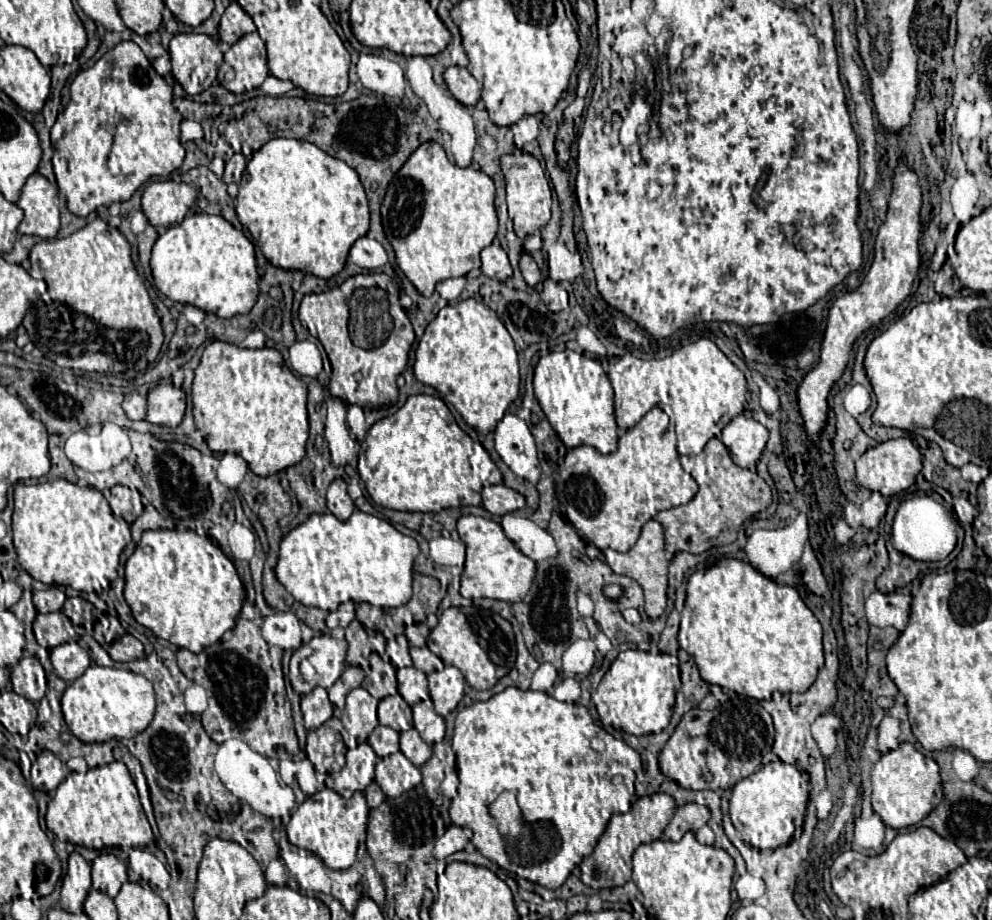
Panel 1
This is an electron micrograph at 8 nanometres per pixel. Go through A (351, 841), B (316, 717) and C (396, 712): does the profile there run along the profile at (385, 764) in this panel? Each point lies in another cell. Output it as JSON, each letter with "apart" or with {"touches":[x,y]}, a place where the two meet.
{"A":"apart","B":"apart","C":"apart"}

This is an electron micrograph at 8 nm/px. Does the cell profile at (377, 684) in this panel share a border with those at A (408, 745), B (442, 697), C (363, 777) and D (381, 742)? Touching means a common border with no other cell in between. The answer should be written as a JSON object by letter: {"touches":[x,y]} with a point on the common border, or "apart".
{"A":"apart","B":"apart","C":"apart","D":"apart"}

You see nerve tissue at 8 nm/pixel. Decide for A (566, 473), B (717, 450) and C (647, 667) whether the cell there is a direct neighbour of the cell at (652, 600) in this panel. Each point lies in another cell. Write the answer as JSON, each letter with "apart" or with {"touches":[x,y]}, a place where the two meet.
{"A":{"touches":[635,541]},"B":{"touches":[659,523]},"C":"apart"}

